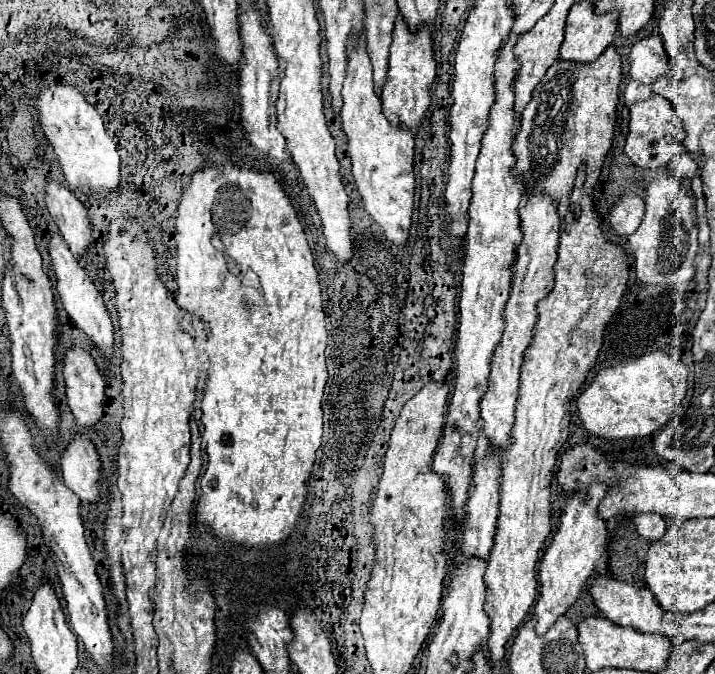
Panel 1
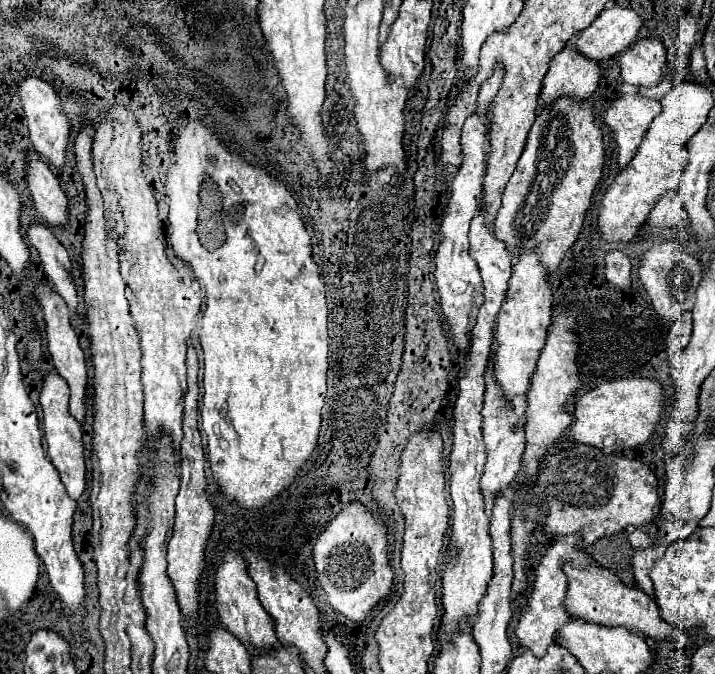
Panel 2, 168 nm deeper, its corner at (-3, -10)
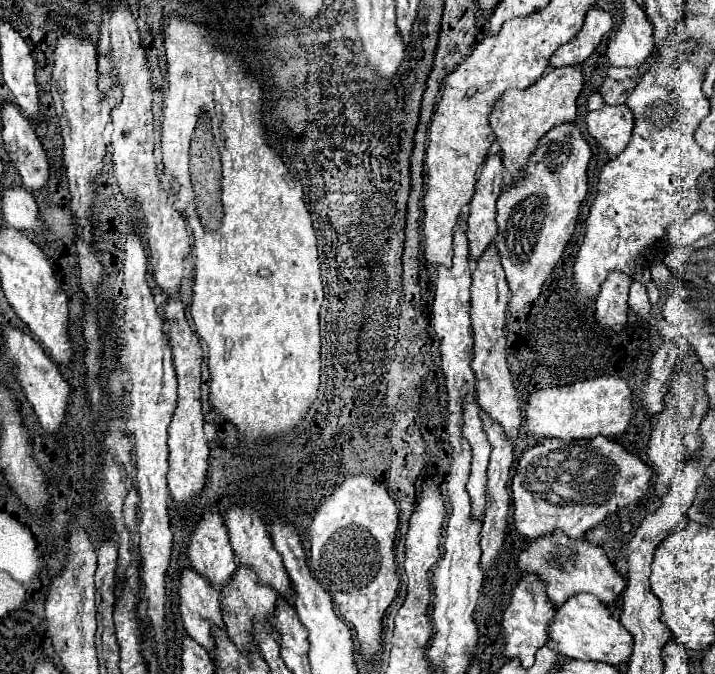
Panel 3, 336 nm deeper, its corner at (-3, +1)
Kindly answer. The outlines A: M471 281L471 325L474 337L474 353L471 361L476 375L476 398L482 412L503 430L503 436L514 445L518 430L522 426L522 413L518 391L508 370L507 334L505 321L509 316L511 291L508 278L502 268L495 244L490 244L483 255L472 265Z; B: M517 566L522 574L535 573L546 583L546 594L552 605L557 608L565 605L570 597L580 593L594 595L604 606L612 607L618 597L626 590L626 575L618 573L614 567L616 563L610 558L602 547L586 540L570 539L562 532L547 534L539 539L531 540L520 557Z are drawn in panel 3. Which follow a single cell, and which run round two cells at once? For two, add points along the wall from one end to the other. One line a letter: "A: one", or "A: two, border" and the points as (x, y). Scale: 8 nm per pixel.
A: one
B: one

